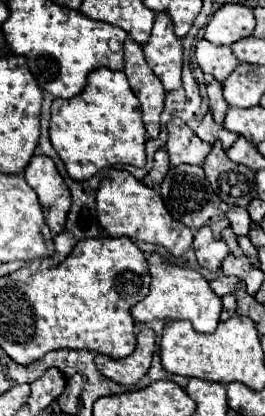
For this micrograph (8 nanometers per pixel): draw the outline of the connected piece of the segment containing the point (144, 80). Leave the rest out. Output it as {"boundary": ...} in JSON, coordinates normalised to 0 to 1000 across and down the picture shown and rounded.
{"boundary":[[[475,89],[475,103],[468,103],[468,175],[483,185],[483,200],[506,219],[506,228],[528,243],[551,320],[558,320],[558,329],[589,334],[604,320],[596,286],[619,262],[626,219],[619,219],[604,190],[558,161],[558,151],[536,132],[536,108],[521,108],[498,89]]]}

